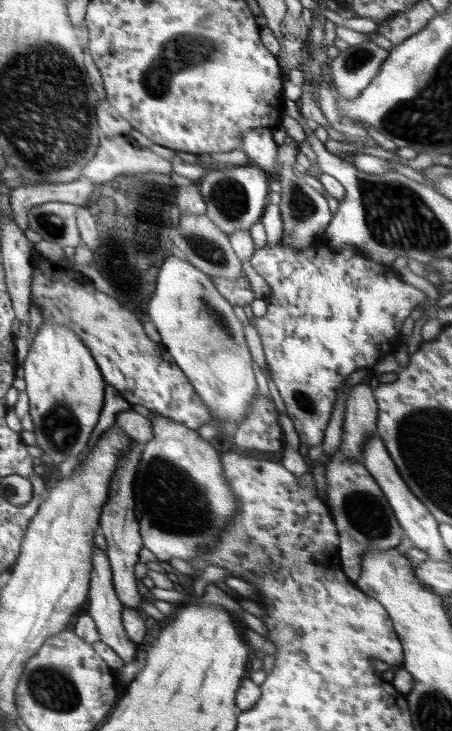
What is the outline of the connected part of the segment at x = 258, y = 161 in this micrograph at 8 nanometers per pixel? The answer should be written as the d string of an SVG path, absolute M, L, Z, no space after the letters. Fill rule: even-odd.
M253 128L242 137L239 149L264 172L278 172L277 144L271 129Z

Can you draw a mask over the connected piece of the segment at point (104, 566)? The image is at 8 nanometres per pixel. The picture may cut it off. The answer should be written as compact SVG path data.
M94 544L91 561L93 567L92 572L90 573L90 588L88 593L90 608L88 614L95 620L100 640L102 640L104 644L110 646L125 663L132 662L136 659L136 651L139 646L129 639L129 636L123 627L122 611L124 606L114 590L113 574L109 558L107 557L107 551L96 548L96 545Z

